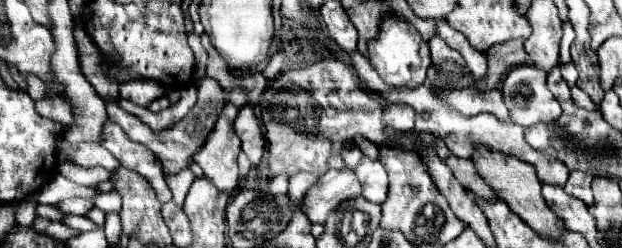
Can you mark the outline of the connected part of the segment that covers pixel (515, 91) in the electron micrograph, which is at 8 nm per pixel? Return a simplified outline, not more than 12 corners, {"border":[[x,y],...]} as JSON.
{"border":[[530,65],[506,75],[512,123],[550,123],[562,113],[546,73]]}

